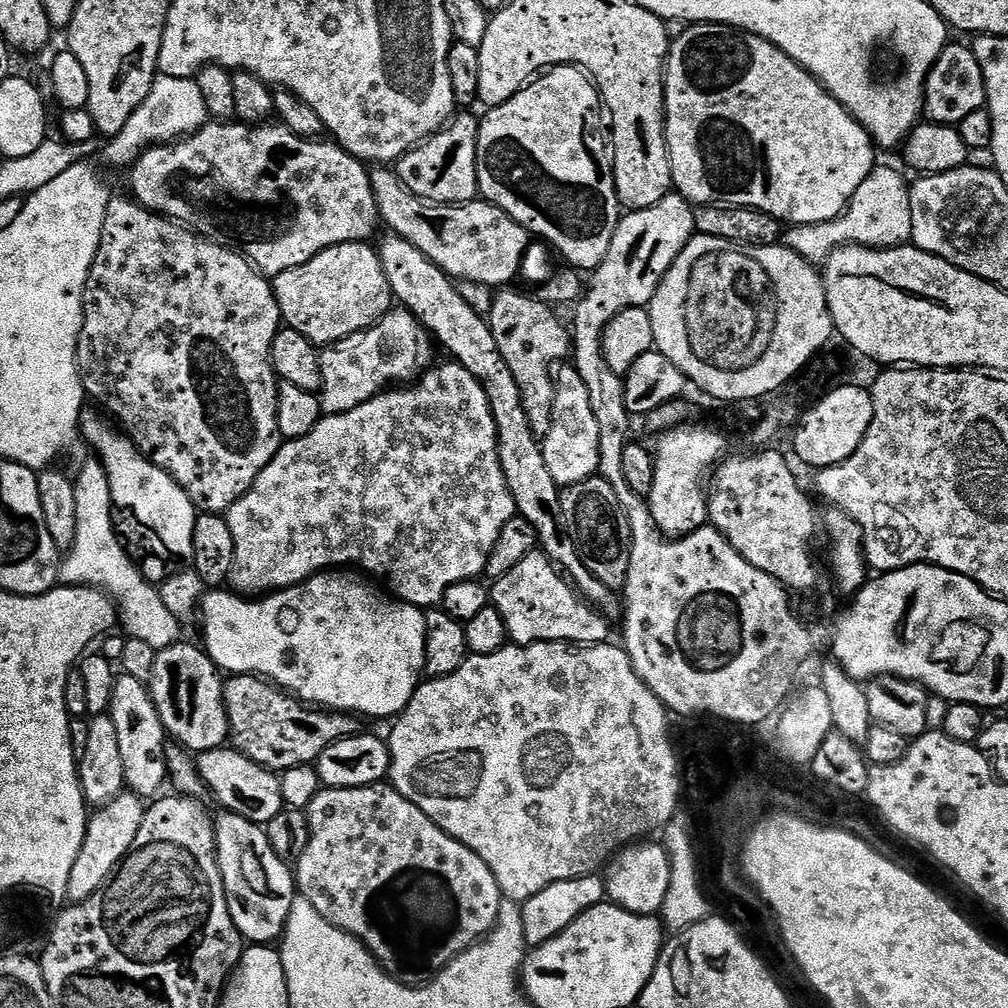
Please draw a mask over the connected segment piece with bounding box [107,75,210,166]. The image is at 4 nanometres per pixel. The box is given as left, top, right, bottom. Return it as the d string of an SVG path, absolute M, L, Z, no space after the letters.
M157 75L150 94L146 94L146 102L142 102L142 106L138 106L138 110L130 114L130 122L122 126L117 136L107 141L108 160L112 164L131 166L147 148L183 140L184 137L203 128L209 120L206 98L202 90L198 90L195 79Z

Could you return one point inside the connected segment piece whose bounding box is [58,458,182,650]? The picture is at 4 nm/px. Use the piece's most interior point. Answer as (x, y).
(98, 559)

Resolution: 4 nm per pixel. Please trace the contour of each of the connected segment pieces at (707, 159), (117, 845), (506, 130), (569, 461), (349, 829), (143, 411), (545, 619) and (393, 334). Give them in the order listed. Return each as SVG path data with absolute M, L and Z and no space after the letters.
M693 24L686 34L671 41L668 50L668 63L664 74L664 133L668 143L668 157L672 167L672 183L675 191L693 206L719 204L734 208L756 208L770 214L785 225L821 224L838 218L854 198L858 186L877 167L877 149L872 136L847 112L823 86L801 64L794 62L778 46L752 32L731 28L728 24Z
M125 790L107 806L91 813L82 850L78 850L74 870L70 870L70 882L66 882L67 899L71 903L81 904L111 880L113 872L119 868L124 857L132 851L134 838L138 838L138 830L142 830L145 811L145 801L135 796L133 792Z
M557 66L535 77L531 84L525 86L518 94L514 94L514 98L502 102L496 108L487 109L483 113L485 116L482 116L478 130L476 169L478 170L478 186L480 187L479 195L485 201L504 210L514 222L520 223L533 237L539 238L556 252L560 251L569 260L567 263L577 270L585 270L584 268L595 270L603 262L610 250L610 242L614 238L622 215L622 205L616 193L616 174L612 171L610 140L605 129L604 132L600 129L600 112L602 116L602 97L600 89L596 87L592 77L575 66Z
M564 366L555 373L554 383L556 397L550 430L542 437L542 447L546 458L546 470L550 470L550 478L561 486L571 486L591 480L599 473L600 455L598 454L598 424L590 407L590 394L586 390L586 382L576 373L575 367Z
M381 782L365 788L321 787L308 804L306 815L310 826L310 842L306 842L306 850L302 850L300 859L294 864L294 875L299 895L304 896L306 902L310 902L310 906L314 906L314 910L318 910L318 914L322 914L322 918L326 918L326 922L330 922L338 930L348 932L354 938L361 940L364 947L372 953L377 964L403 984L423 986L432 983L438 973L451 960L456 956L461 956L473 944L487 936L496 924L502 897L500 887L490 866L486 866L486 862L482 862L482 858L478 858L478 854L474 854L474 850L462 846L462 842L447 836L431 818L422 814L422 810L418 810L418 806L414 806L414 802L410 802L401 792L396 791L391 783Z
M109 199L108 213L104 216L102 242L90 270L90 278L84 287L84 325L78 338L76 361L80 367L80 377L85 393L101 404L109 417L117 416L119 427L125 436L136 444L136 448L154 466L164 468L186 490L197 509L204 514L224 514L252 489L258 474L276 457L282 443L278 430L278 390L280 384L272 365L274 338L280 333L282 321L276 295L269 277L256 271L245 256L235 248L216 244L176 223L158 212L152 212L136 203L135 199Z
M543 550L526 554L510 574L495 580L491 587L491 607L502 614L513 645L567 642L573 646L591 646L609 639L609 621L595 608L582 603L575 587L561 575Z
M393 310L374 327L327 345L320 352L322 386L318 395L321 413L324 416L341 416L393 386L415 381L433 363L432 348L434 341L431 335L416 315L407 310Z

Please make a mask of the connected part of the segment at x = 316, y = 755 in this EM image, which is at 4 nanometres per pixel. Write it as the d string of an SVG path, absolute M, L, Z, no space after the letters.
M229 675L224 680L224 705L228 715L231 747L246 758L258 762L263 768L271 768L277 774L286 773L294 767L315 765L334 742L345 740L346 737L357 735L361 731L361 721L355 715L309 706L303 700L296 699L295 695L277 688L263 676Z

